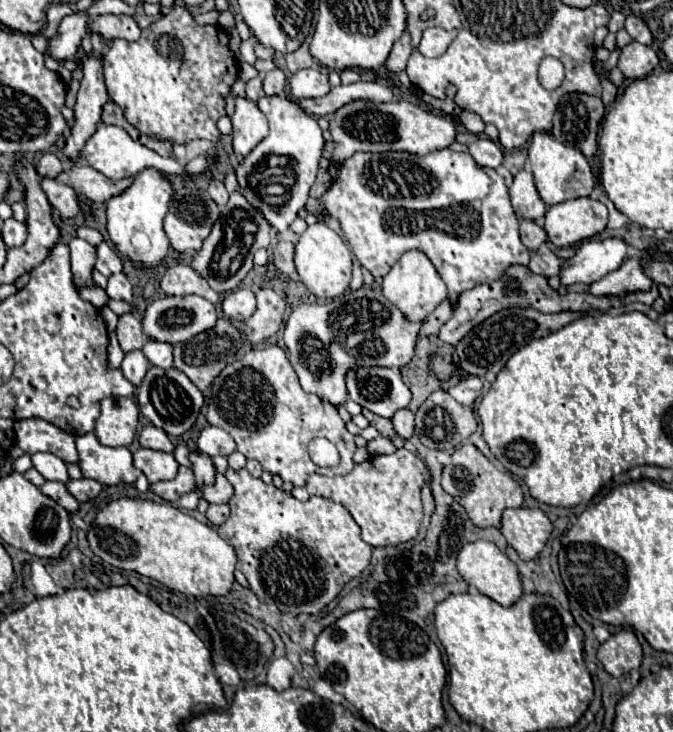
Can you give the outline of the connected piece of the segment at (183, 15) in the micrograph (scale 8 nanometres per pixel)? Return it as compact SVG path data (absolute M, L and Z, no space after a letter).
M174 6L174 10L142 30L136 42L114 40L104 56L104 78L108 96L124 110L126 120L142 134L154 138L168 138L176 144L190 142L194 138L206 138L216 142L220 132L216 122L226 114L224 104L234 80L238 78L238 62L228 48L228 34L218 26L198 26L186 8Z

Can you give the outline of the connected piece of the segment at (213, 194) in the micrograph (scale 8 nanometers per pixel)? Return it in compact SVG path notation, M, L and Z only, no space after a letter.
M210 180L208 184L208 194L210 198L218 204L218 206L226 206L228 202L228 190L224 188L224 184L220 180Z

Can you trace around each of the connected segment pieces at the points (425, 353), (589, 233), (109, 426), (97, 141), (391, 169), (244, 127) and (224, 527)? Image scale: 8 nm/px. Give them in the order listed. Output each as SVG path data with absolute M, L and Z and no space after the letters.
M420 338L416 356L412 358L410 364L406 364L402 368L402 378L412 392L412 400L410 400L408 408L412 408L414 412L436 388L444 386L444 382L440 382L434 374L430 374L430 368L428 368L428 362L430 362L436 346L438 346L438 342L434 342L432 338Z
M576 198L550 206L544 216L544 230L548 232L550 242L560 248L600 234L606 228L606 222L608 210L602 202Z
M104 398L94 434L104 446L128 446L134 440L138 416L134 398Z
M98 124L98 128L94 130L94 134L86 140L84 148L82 148L82 156L86 158L86 162L98 170L100 174L104 174L106 178L112 180L124 180L130 176L136 176L136 172L140 172L140 168L160 168L162 172L171 175L181 175L184 169L183 164L172 158L162 158L160 154L156 154L154 150L134 142L126 130L118 128L118 126L110 126L110 124Z
M450 148L436 150L426 156L408 152L356 152L340 164L336 182L320 198L308 198L306 210L326 210L332 218L336 218L354 256L374 276L386 276L404 252L412 248L422 250L438 268L452 302L476 284L498 280L508 266L526 266L530 262L530 250L520 240L518 218L510 204L504 178L492 168L478 166L470 154L454 152Z
M236 98L232 124L232 148L238 158L246 158L268 136L268 122L264 120L264 114L256 108L256 102L248 98Z
M246 468L224 472L226 480L232 484L234 494L230 498L230 516L218 526L218 534L232 544L238 556L238 568L246 576L252 592L260 602L276 606L280 612L298 614L318 614L326 608L342 590L342 586L362 574L372 556L372 546L364 544L360 538L360 528L352 520L350 512L332 500L312 496L308 502L300 502L288 492L278 490L274 484L266 486L260 478L250 476Z

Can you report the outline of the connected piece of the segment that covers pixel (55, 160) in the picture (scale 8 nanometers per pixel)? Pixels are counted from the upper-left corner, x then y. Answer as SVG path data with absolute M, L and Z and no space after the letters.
M44 152L40 156L40 160L36 162L36 172L40 176L50 176L50 178L56 178L60 172L64 170L64 164L60 162L60 158L52 152Z

